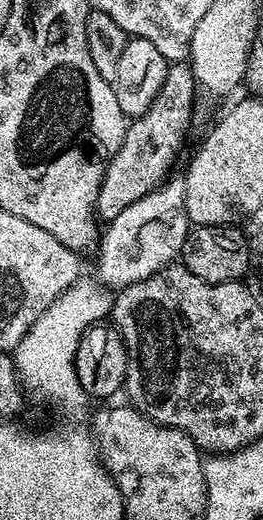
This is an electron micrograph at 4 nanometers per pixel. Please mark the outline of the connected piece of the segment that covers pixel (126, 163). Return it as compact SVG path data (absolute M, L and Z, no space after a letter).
M185 64L170 65L163 80L163 88L159 88L159 96L155 96L147 112L126 125L123 144L105 169L105 179L99 188L95 211L102 223L115 220L115 216L119 216L123 208L135 204L135 200L143 200L147 192L156 190L170 177L169 169L176 164L185 144L185 133L193 118L193 101L197 94L199 95L199 87L193 79L192 69Z

